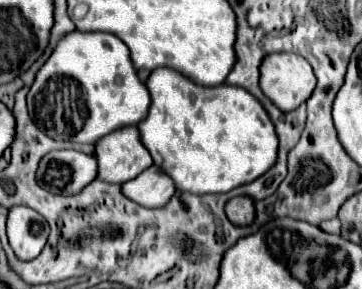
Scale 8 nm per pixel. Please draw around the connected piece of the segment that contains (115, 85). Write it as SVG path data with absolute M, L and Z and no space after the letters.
M67 33L55 47L53 55L39 69L35 83L27 95L29 115L33 123L49 137L75 141L75 143L97 143L101 137L109 135L115 129L137 125L149 113L151 97L145 83L137 77L127 45L111 33Z

